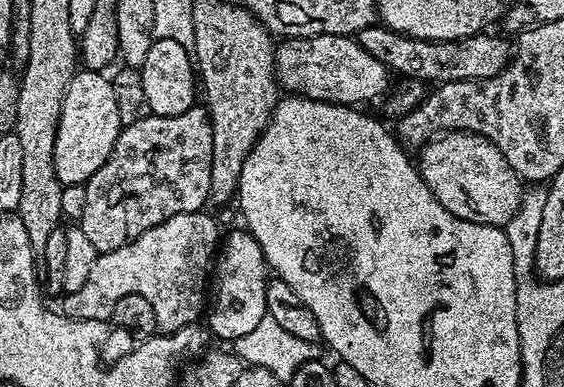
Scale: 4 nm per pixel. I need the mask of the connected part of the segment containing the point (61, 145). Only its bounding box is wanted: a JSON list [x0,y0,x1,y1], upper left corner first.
[54,70,122,185]

